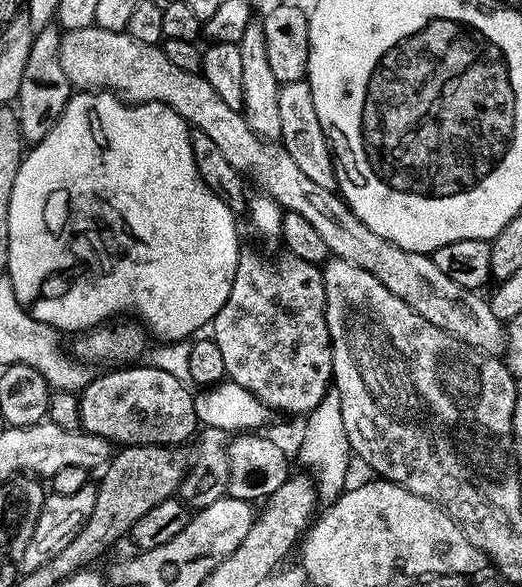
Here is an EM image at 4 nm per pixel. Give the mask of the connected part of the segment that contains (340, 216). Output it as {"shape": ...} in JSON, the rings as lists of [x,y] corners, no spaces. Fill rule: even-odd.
{"shape":[[[89,27],[88,29],[72,29],[71,31],[61,32],[60,41],[60,66],[64,69],[64,77],[68,77],[71,88],[81,89],[82,91],[109,91],[123,100],[135,103],[166,103],[182,118],[191,128],[197,129],[200,133],[206,134],[209,139],[222,152],[228,160],[228,165],[232,165],[241,171],[243,176],[251,184],[255,183],[257,190],[264,195],[270,195],[282,206],[283,212],[291,211],[300,213],[300,217],[305,217],[309,223],[316,228],[316,234],[324,240],[324,245],[328,245],[331,256],[336,259],[343,259],[376,277],[400,301],[404,301],[420,317],[432,321],[440,329],[444,329],[448,334],[455,335],[462,343],[467,343],[470,347],[475,347],[485,355],[495,357],[505,356],[506,353],[506,328],[503,320],[492,313],[489,298],[483,297],[478,291],[469,291],[464,285],[456,285],[452,277],[447,277],[445,273],[434,264],[430,255],[421,255],[400,249],[394,243],[389,243],[384,237],[372,233],[368,225],[364,225],[352,213],[348,204],[342,200],[342,196],[323,189],[321,185],[316,185],[316,181],[311,181],[304,172],[296,166],[296,161],[288,157],[288,149],[282,147],[281,142],[267,141],[260,138],[242,116],[241,111],[231,109],[221,97],[208,85],[206,78],[197,71],[179,69],[172,65],[168,57],[164,57],[161,46],[153,47],[144,45],[144,41],[136,41],[125,31],[109,31],[99,27]]]}

